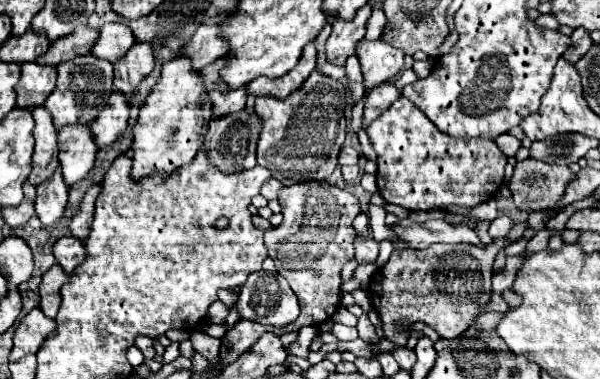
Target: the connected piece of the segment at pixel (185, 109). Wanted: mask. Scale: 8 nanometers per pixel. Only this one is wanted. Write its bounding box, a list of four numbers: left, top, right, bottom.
[133,55,213,177]

